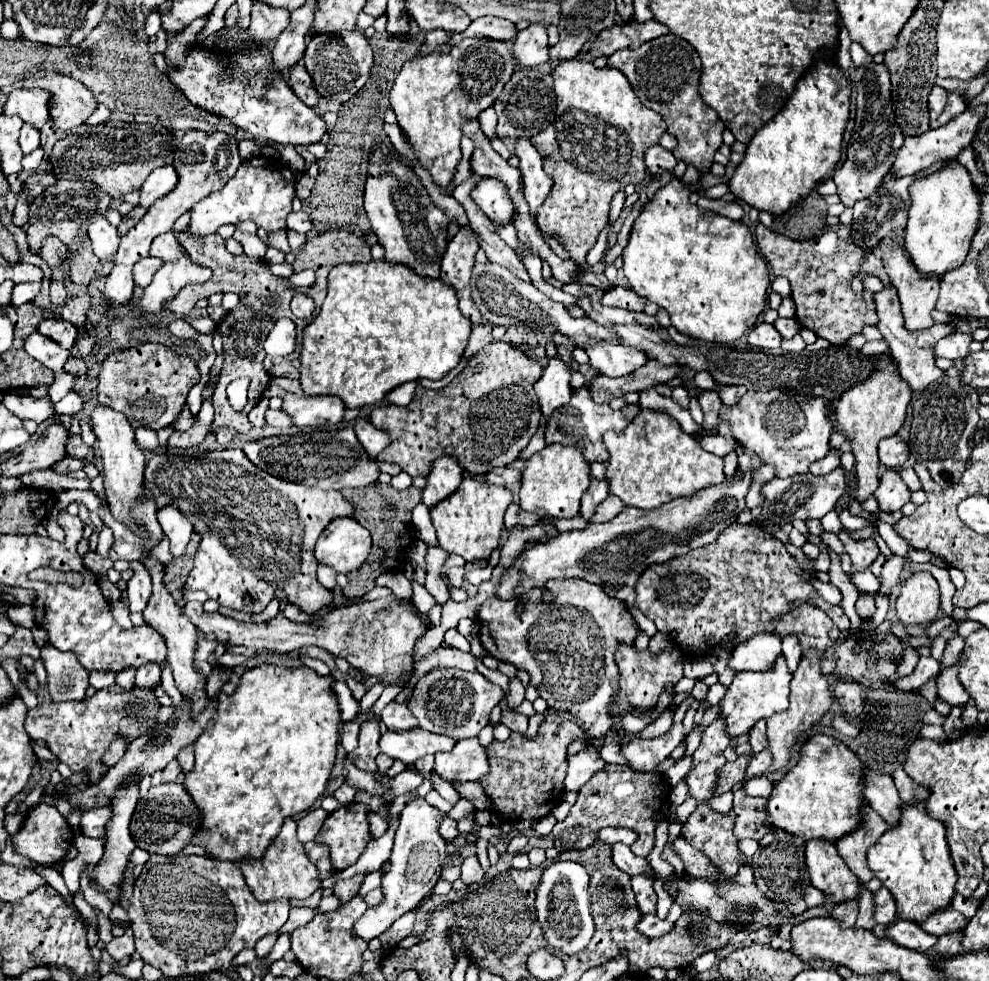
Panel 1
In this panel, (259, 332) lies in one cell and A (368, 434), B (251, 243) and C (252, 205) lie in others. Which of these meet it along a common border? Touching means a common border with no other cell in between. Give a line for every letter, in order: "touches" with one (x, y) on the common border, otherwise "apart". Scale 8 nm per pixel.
A: apart
B: touches (253, 257)
C: touches (198, 237)

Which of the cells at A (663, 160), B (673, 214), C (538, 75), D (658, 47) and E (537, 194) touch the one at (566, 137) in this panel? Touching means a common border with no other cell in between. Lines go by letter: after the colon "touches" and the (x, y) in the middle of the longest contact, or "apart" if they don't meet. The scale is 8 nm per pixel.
A: touches (644, 154)
B: apart
C: touches (554, 110)
D: touches (638, 96)
E: touches (545, 172)

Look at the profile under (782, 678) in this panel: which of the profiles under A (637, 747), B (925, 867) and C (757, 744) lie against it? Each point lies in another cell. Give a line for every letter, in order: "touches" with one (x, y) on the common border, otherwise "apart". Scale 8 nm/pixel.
A: apart
B: apart
C: touches (755, 723)

